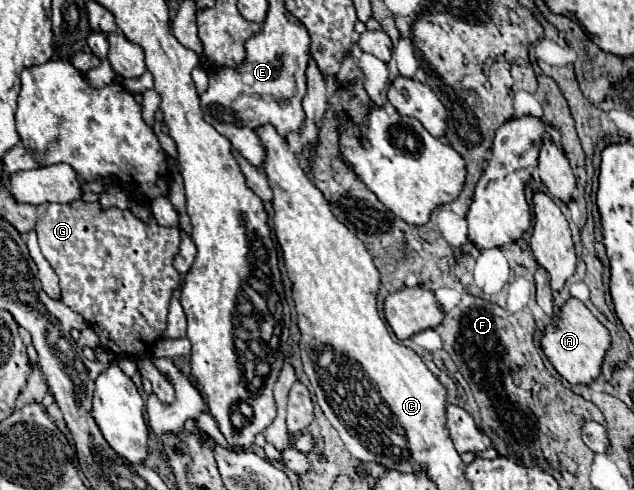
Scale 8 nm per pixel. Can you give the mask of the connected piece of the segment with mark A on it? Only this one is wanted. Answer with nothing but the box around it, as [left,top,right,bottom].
[542,299,612,383]

